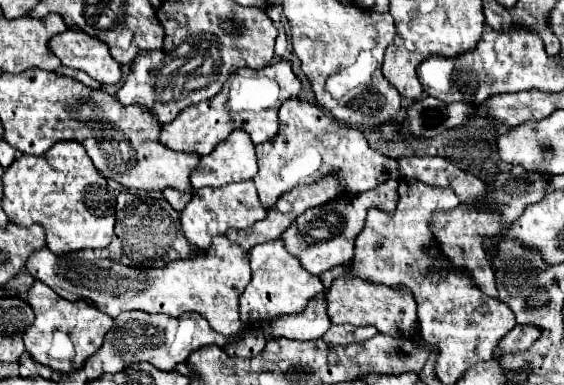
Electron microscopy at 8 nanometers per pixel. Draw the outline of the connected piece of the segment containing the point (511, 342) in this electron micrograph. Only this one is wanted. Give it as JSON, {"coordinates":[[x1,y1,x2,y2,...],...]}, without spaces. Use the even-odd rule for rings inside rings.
{"coordinates":[[516,325,498,345,500,349,506,351,524,351,532,345,532,341,536,341,540,337,540,329,534,325]]}

